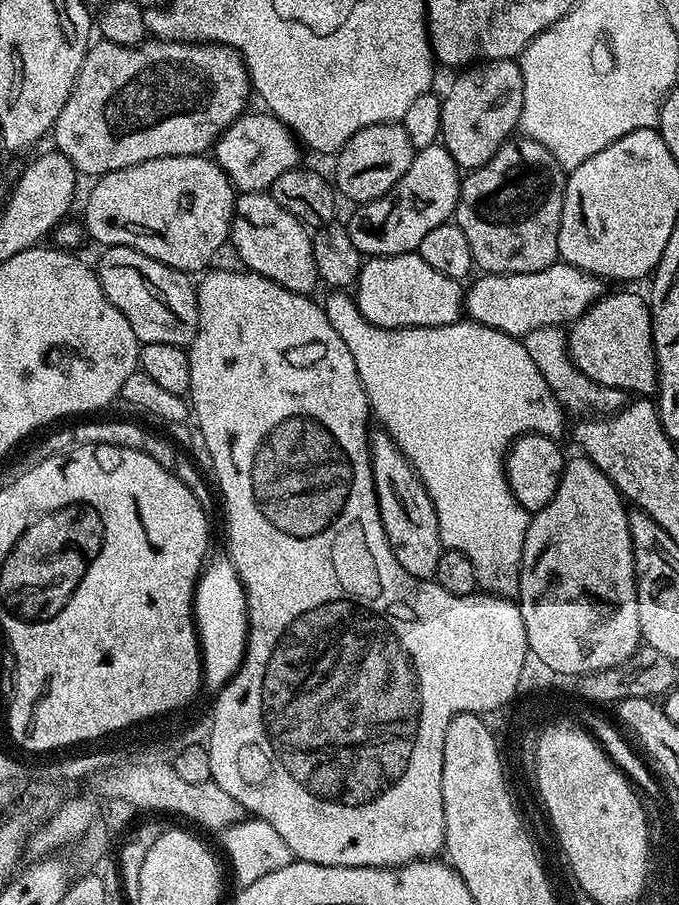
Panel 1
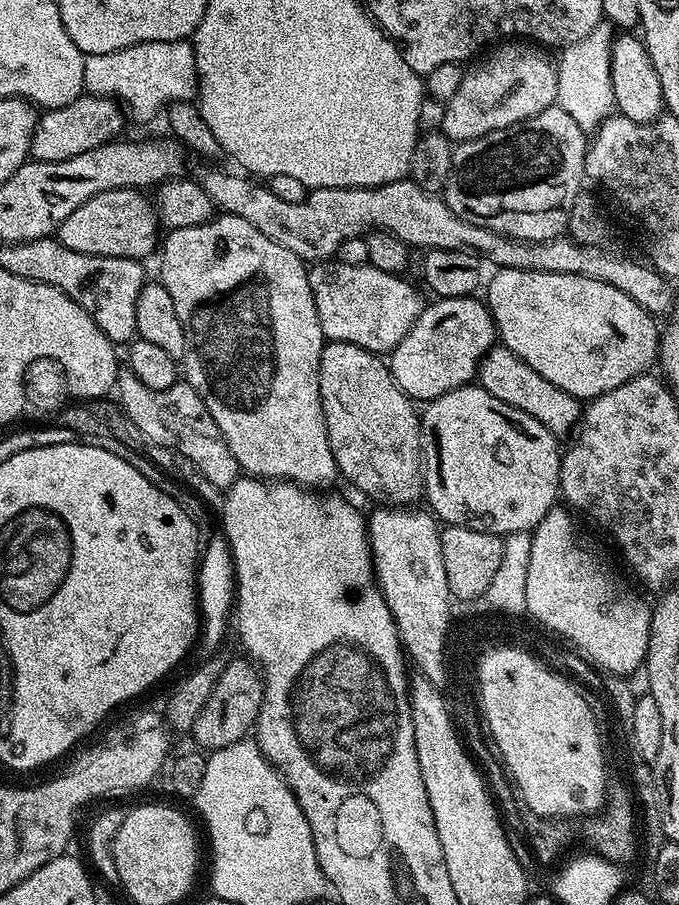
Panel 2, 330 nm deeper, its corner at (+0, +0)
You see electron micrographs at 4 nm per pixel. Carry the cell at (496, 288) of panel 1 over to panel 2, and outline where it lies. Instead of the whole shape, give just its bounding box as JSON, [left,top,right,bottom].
[392,295,498,401]

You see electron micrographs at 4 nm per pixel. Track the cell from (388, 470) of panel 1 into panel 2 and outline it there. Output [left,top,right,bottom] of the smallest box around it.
[320,341,422,506]

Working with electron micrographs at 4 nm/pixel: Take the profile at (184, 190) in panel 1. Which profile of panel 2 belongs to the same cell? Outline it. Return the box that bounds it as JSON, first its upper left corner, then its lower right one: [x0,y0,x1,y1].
[58,188,158,261]

